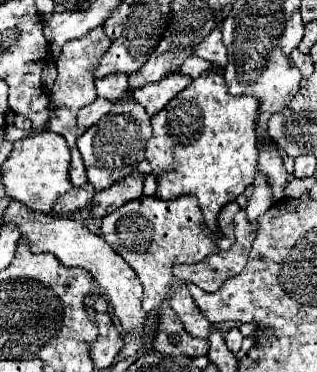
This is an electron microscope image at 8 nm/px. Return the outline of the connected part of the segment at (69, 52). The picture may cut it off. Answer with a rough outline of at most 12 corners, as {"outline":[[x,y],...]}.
{"outline":[[105,33],[73,39],[57,59],[49,129],[75,147],[77,111],[93,103]]}

